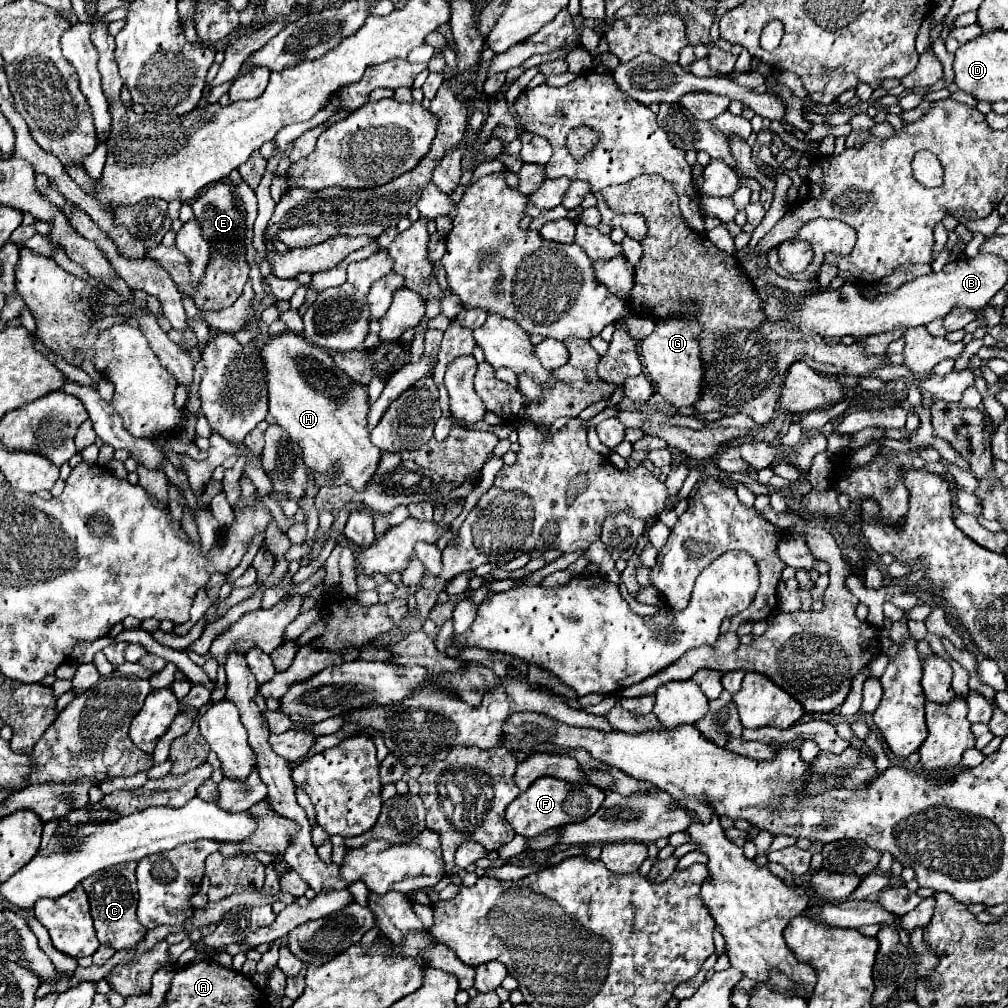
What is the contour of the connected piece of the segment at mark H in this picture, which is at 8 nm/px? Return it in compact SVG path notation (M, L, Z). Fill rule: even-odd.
M296 332L270 336L258 348L268 378L268 412L290 432L304 452L304 462L314 470L318 486L348 484L362 492L376 474L380 450L370 442L366 432L368 394L332 362L332 356L318 346L312 346Z

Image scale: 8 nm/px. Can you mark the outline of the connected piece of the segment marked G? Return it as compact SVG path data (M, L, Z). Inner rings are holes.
M666 320L662 322L662 328L658 326L654 334L640 340L646 372L656 384L658 394L662 394L664 400L676 408L692 406L700 396L702 364L700 364L698 334L700 334L700 326L696 322L690 324L684 320Z

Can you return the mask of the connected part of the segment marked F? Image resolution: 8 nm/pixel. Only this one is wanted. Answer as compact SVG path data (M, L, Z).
M538 778L536 782L532 782L532 786L522 792L518 798L514 798L508 804L506 810L506 818L512 824L512 828L516 830L516 834L522 836L538 836L542 832L546 832L548 828L556 828L562 824L570 824L570 822L582 822L588 820L604 802L606 794L592 784L582 784L582 782L564 782L564 780L556 780L556 778Z

